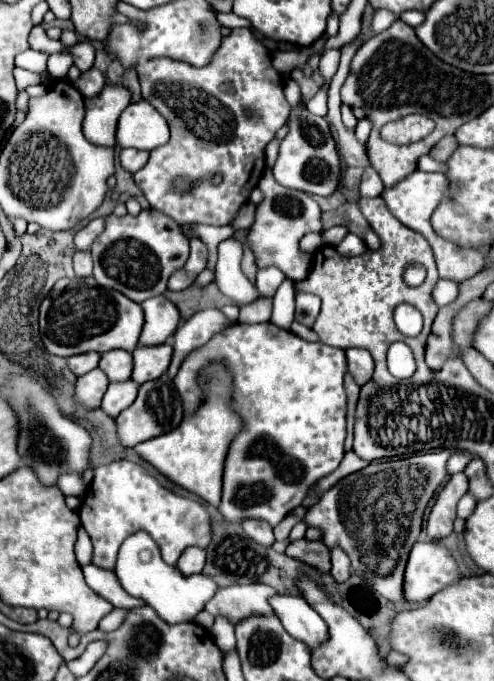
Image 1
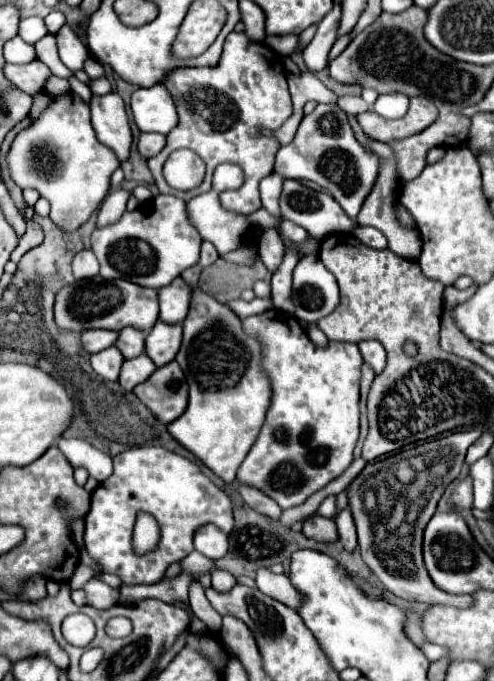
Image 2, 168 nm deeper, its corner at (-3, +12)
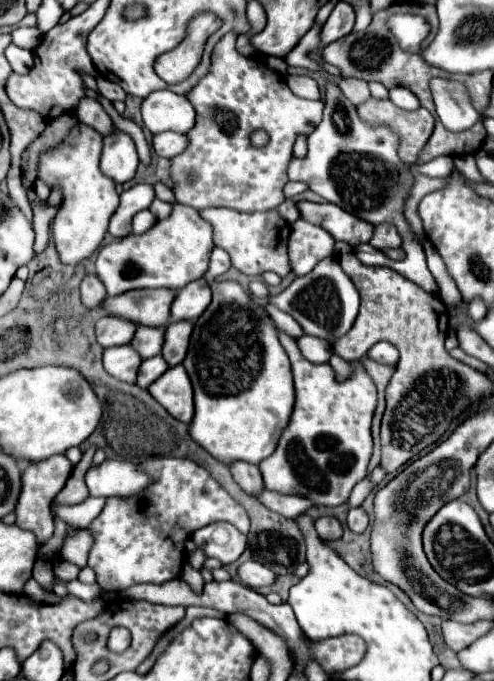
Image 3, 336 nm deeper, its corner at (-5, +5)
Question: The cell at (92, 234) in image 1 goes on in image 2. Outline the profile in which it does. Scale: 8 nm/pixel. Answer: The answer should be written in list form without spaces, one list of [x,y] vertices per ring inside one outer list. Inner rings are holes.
[[[126,190],[110,192],[106,196],[106,200],[100,204],[100,210],[98,210],[98,216],[96,216],[96,226],[100,228],[100,226],[114,224],[124,214],[128,196],[130,196],[130,192],[126,192]]]

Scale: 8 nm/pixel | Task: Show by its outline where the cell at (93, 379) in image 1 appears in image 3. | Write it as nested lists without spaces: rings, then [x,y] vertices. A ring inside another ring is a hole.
[[[130,343],[104,349],[104,369],[126,383],[136,383],[140,363],[142,357],[138,355],[138,351],[134,351],[134,347],[130,347]]]

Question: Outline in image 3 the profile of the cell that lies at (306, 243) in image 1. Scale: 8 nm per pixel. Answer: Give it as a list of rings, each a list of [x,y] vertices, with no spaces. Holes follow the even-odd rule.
[[[300,219],[292,223],[288,253],[292,271],[296,275],[306,275],[318,261],[334,255],[334,237],[326,229]]]

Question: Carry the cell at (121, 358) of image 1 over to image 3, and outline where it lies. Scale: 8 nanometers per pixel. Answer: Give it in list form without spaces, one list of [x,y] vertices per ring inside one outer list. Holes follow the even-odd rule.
[[[138,327],[132,347],[142,355],[142,359],[150,359],[160,355],[162,351],[162,335],[166,327]]]

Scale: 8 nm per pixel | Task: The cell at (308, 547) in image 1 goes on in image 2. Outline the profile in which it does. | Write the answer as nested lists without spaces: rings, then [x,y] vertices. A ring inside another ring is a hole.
[[[310,516],[304,522],[302,534],[316,540],[316,542],[324,542],[324,544],[332,544],[338,540],[338,532],[336,532],[336,524],[330,518],[322,518],[322,516]]]

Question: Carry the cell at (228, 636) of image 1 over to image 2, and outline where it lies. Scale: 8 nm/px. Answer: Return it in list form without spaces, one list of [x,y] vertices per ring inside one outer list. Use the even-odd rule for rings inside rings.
[[[214,570],[212,576],[212,588],[216,588],[218,592],[230,592],[230,588],[234,588],[236,580],[232,574],[226,574],[224,570]]]

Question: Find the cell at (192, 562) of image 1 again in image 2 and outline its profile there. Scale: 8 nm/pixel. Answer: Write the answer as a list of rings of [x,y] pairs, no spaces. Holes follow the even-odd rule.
[[[206,524],[194,534],[194,548],[210,560],[218,560],[228,552],[228,536],[216,526]]]

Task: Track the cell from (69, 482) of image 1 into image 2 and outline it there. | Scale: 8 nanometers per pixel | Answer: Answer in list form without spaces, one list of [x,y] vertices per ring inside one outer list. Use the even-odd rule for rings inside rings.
[[[60,438],[56,446],[66,456],[66,460],[72,462],[74,468],[86,468],[90,478],[104,480],[112,474],[112,458],[98,448],[92,448],[88,442],[76,438]]]

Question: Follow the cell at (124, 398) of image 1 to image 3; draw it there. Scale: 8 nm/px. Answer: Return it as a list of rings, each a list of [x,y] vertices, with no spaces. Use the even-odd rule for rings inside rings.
[[[158,355],[158,357],[150,357],[140,365],[140,373],[138,373],[138,385],[140,387],[148,387],[150,383],[154,383],[164,371],[168,369],[168,363]]]

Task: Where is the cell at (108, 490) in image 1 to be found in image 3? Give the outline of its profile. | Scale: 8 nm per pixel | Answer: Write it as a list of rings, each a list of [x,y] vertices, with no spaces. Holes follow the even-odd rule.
[[[160,457],[142,463],[142,469],[154,483],[130,499],[108,499],[104,511],[90,525],[94,547],[88,557],[88,567],[96,573],[96,583],[104,591],[118,593],[138,583],[160,585],[180,577],[186,559],[184,541],[200,527],[228,521],[242,533],[250,531],[246,509],[198,463]]]

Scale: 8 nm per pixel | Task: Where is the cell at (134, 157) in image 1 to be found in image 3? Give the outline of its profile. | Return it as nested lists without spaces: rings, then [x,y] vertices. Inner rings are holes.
[[[158,133],[154,135],[154,151],[160,157],[172,159],[176,155],[180,155],[184,151],[184,147],[188,145],[188,137],[182,133]]]

